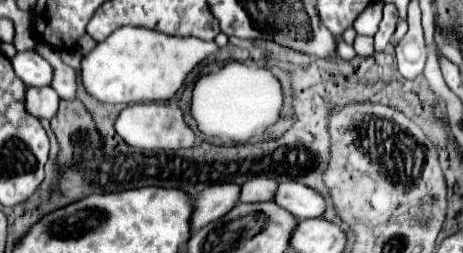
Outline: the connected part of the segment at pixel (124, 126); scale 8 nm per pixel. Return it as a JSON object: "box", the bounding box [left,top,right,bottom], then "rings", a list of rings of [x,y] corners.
{"box":[116,102,198,150],"rings":[[[150,102],[150,104],[132,104],[126,106],[116,124],[116,132],[134,148],[150,150],[150,148],[190,148],[196,146],[198,136],[190,128],[190,124],[184,120],[182,110],[176,104],[160,104],[160,102]]]}

